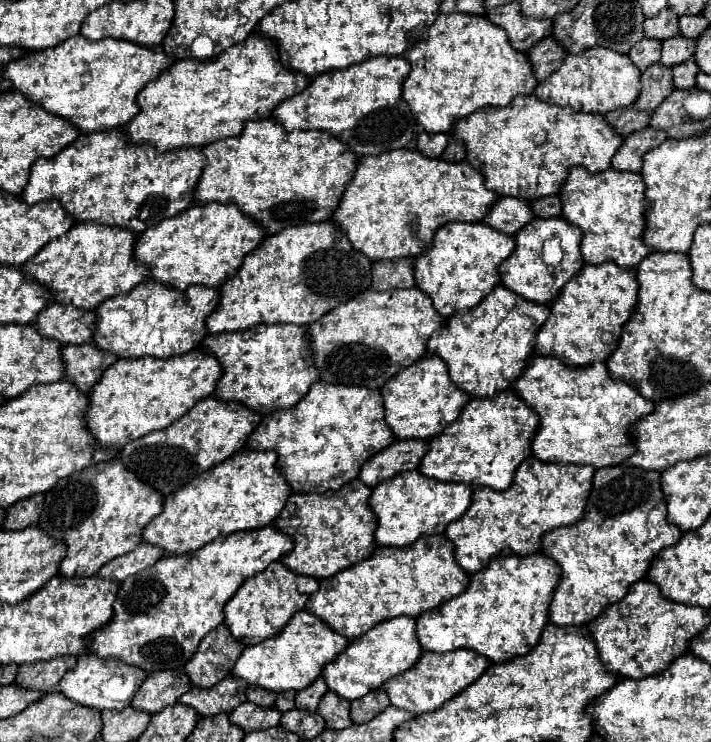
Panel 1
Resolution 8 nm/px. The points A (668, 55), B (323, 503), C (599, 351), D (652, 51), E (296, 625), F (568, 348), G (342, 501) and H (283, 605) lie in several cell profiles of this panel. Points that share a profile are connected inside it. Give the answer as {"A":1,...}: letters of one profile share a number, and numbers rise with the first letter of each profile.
{"A":1,"B":2,"C":3,"D":4,"E":5,"F":3,"G":2,"H":6}

